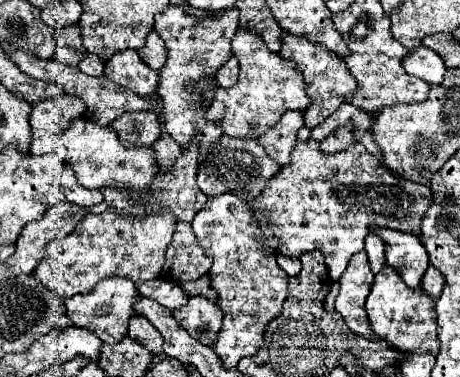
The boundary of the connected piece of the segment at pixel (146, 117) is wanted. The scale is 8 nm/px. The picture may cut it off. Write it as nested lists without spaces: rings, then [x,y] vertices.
[[[138,111],[138,113],[126,113],[114,119],[112,127],[118,131],[118,137],[128,145],[152,145],[160,133],[162,125],[158,121],[158,115],[152,111]]]

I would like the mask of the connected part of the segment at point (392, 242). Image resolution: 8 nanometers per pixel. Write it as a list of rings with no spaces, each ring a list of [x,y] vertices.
[[[372,227],[372,231],[384,241],[386,259],[400,273],[404,283],[412,291],[422,293],[422,275],[428,269],[428,255],[420,237],[384,227]]]

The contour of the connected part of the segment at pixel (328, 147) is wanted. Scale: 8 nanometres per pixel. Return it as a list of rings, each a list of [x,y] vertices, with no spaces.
[[[340,127],[340,129],[336,129],[336,133],[332,133],[330,137],[326,137],[322,141],[322,151],[326,151],[326,153],[342,151],[342,149],[348,149],[350,143],[356,143],[356,137],[352,135],[350,127]]]

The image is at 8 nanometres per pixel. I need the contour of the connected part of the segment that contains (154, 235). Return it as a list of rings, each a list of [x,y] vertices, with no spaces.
[[[106,209],[102,215],[86,213],[70,235],[46,245],[46,255],[32,275],[60,299],[92,291],[98,281],[106,277],[126,277],[134,283],[156,279],[162,271],[164,253],[172,241],[174,227],[176,217],[166,211],[146,217],[120,217],[112,209]]]

